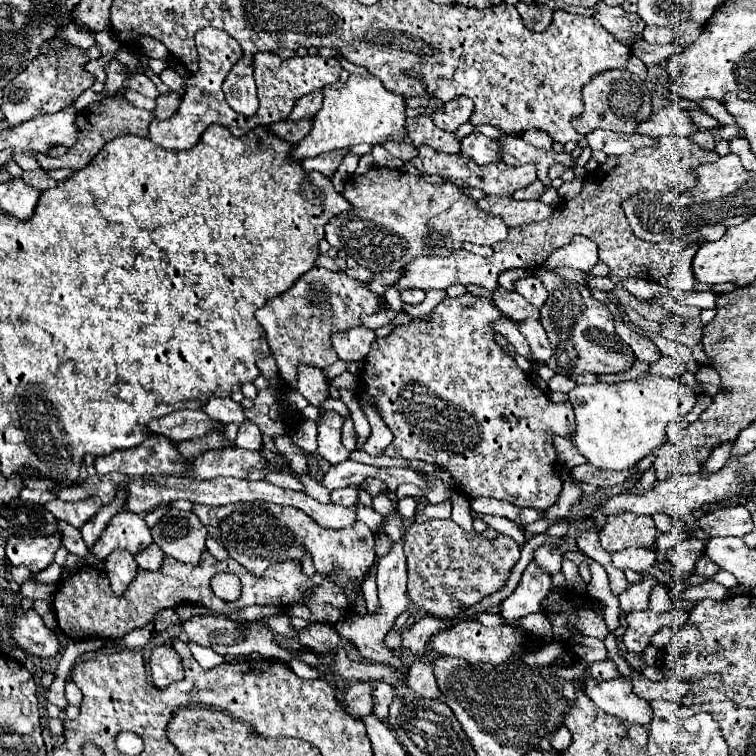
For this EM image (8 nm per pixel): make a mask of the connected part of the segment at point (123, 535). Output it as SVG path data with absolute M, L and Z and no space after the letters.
M120 512L110 522L98 542L92 546L92 556L96 560L104 560L114 548L124 548L132 554L144 550L152 542L150 528L142 520L142 516L134 512Z

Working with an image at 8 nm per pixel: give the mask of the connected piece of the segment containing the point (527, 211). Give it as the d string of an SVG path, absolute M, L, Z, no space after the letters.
M486 196L484 200L478 202L478 206L488 214L502 216L510 228L516 228L524 222L544 220L554 212L554 208L544 204L542 200L520 202L520 200L514 200L508 196Z

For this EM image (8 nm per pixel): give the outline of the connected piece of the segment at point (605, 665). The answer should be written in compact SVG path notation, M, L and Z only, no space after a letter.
M604 660L604 662L594 662L592 666L588 666L588 676L596 676L596 680L608 680L608 678L616 678L618 670L614 666L612 660Z

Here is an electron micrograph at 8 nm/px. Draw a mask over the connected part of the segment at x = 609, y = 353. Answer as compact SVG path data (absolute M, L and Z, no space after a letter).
M540 268L534 276L548 290L548 300L540 308L540 324L552 346L552 358L544 362L548 368L556 374L616 374L634 364L632 348L614 332L612 312L592 296L588 286L570 282L548 268Z

